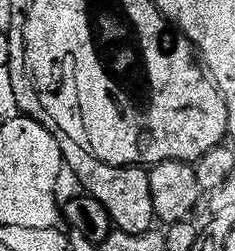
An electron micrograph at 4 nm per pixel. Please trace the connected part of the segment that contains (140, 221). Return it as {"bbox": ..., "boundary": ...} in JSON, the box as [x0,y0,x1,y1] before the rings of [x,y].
{"bbox":[59,133,156,235],"boundary":[[[70,133],[61,134],[59,140],[67,170],[73,171],[77,181],[84,186],[81,188],[101,203],[115,230],[125,231],[128,235],[144,235],[153,230],[152,223],[156,219],[154,201],[150,193],[149,172],[143,166],[115,167],[104,163],[87,146],[81,145],[81,142],[79,145]]]}

